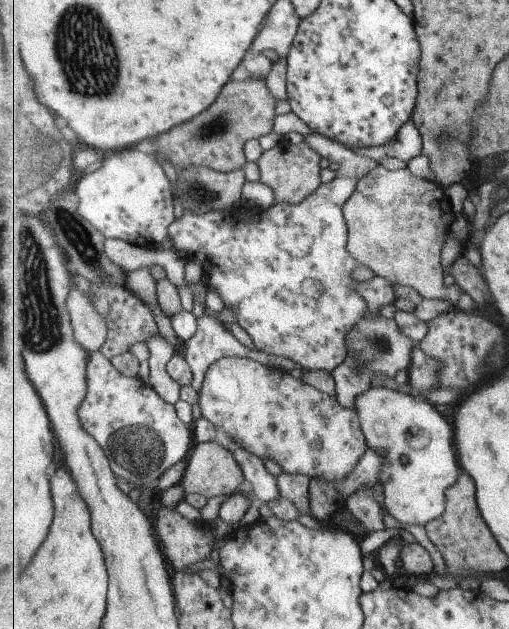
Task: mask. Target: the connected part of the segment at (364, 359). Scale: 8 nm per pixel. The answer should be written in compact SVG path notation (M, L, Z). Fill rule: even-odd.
M368 312L347 333L346 343L348 353L345 360L330 373L335 380L337 402L355 410L357 395L369 390L378 375L388 375L393 379L399 370L409 370L412 363L412 351L417 344L399 330L394 319L387 319L380 314L371 316Z

